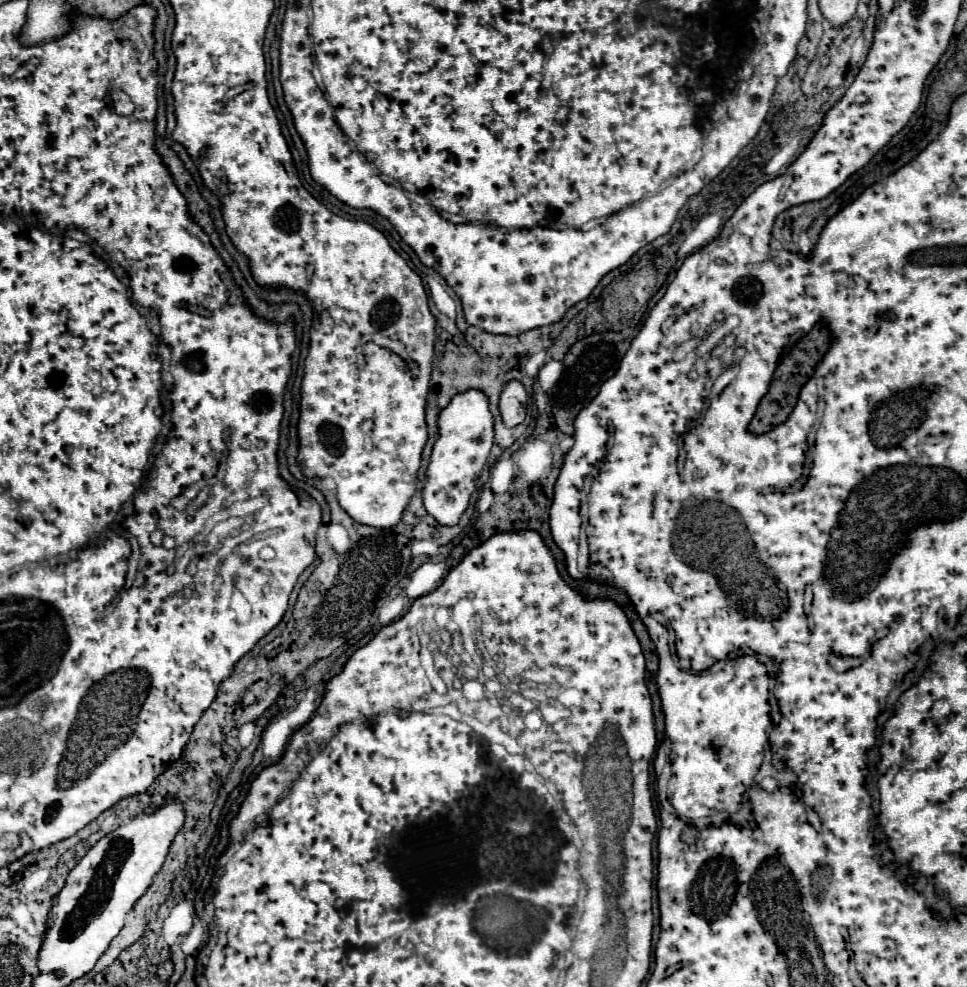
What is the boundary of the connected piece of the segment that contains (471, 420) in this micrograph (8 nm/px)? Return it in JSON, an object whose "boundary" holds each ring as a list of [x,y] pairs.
{"boundary":[[[468,390],[462,392],[458,396],[452,398],[452,402],[440,412],[438,416],[438,426],[440,426],[440,438],[434,444],[432,456],[430,456],[430,464],[426,470],[426,484],[422,490],[422,498],[424,498],[424,508],[426,512],[442,526],[454,526],[458,524],[460,516],[464,514],[464,510],[468,508],[470,496],[476,490],[476,478],[480,476],[490,448],[492,448],[492,438],[494,438],[494,420],[492,414],[488,410],[488,398],[480,392],[480,390]]]}

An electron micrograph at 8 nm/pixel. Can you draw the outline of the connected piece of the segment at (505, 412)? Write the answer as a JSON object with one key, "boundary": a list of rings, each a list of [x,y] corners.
{"boundary":[[[512,380],[504,386],[502,394],[500,394],[500,416],[504,420],[506,426],[518,426],[524,422],[526,418],[526,390],[522,386],[522,382]]]}

